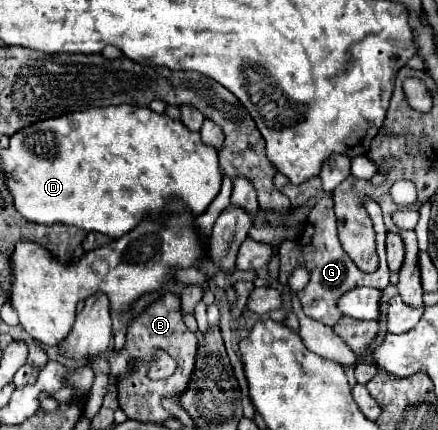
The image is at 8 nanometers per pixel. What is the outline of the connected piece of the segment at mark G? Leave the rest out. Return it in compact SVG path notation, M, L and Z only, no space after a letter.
M329 194L321 196L315 202L315 206L311 208L311 212L307 216L309 226L305 228L301 238L287 240L279 248L279 258L281 258L279 282L287 284L289 274L297 266L305 266L311 272L311 280L301 292L297 292L297 296L301 300L305 316L309 316L313 320L319 320L319 322L323 322L327 326L335 326L337 320L341 318L341 316L329 316L329 302L337 302L347 290L353 290L353 288L359 288L359 286L371 286L371 288L383 290L389 284L389 268L387 268L387 260L385 260L385 234L387 234L387 230L383 226L381 208L379 208L379 204L375 204L371 200L365 202L365 208L367 208L367 212L369 212L369 216L371 216L371 220L375 224L375 236L377 236L375 242L377 242L377 256L379 256L379 268L375 272L371 272L371 274L361 272L355 266L355 262L341 248L339 238L337 238L337 222L335 222L335 214L333 214L333 202L331 202Z

